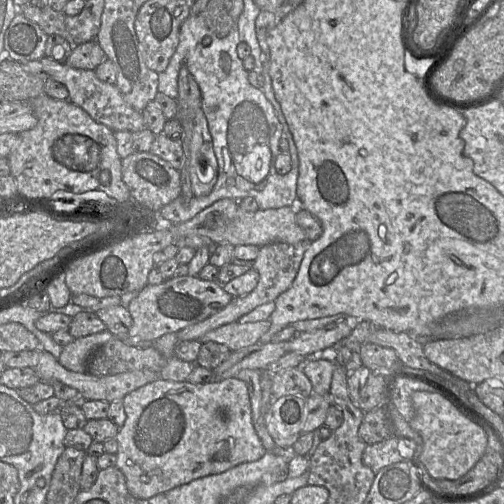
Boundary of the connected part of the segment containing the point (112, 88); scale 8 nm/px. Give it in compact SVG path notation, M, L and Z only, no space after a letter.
M46 56L33 61L18 62L26 71L41 79L51 79L62 83L69 92L69 101L81 107L93 120L107 126L112 131L136 132L146 128L142 111L137 111L126 103L116 84L100 80L95 70L74 68Z

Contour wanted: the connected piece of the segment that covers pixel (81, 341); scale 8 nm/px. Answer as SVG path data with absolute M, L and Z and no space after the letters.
M107 329L103 332L75 338L73 342L62 348L60 364L68 370L77 373L87 372L87 364L92 353L114 338Z

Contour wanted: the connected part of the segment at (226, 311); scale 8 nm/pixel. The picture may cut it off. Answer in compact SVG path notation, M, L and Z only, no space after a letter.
M304 240L295 244L279 242L261 246L256 259L252 262L252 268L259 274L259 281L255 289L244 296L234 297L227 306L206 320L182 329L177 333L178 340L198 340L209 331L225 324L238 321L243 315L251 312L256 307L268 302L274 302L280 294L291 287L299 270L304 253L311 242L313 241Z

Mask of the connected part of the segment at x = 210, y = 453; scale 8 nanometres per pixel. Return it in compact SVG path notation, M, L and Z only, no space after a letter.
M237 377L205 384L192 384L187 381L176 382L159 378L128 393L122 401L126 413L126 420L124 424L119 427L116 436L118 441L118 451L116 453L117 460L115 466L124 474L127 489L135 498L149 499L158 494L165 494L171 489L187 484L195 479L225 472L242 463L257 461L267 452L254 429L251 401L247 385Z

